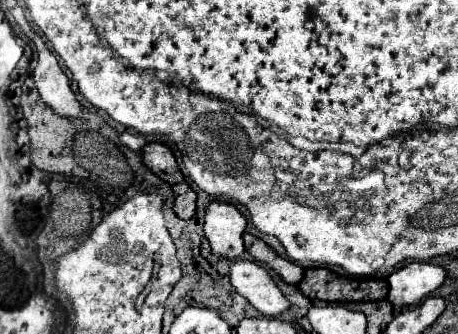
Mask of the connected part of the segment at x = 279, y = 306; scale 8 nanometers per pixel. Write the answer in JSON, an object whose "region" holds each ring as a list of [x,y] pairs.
{"region":[[[241,259],[231,263],[231,285],[265,317],[279,317],[291,309],[289,299],[281,293],[271,275],[257,263]]]}

